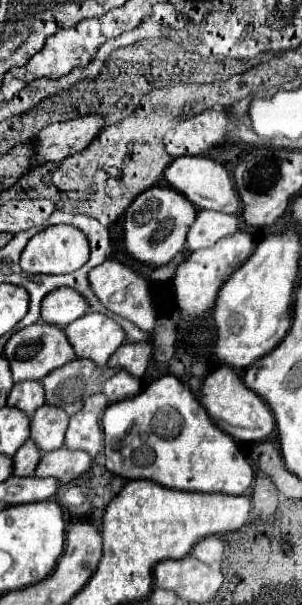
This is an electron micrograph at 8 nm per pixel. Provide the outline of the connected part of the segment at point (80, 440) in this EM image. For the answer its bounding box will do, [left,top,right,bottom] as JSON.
[65,393,109,455]

